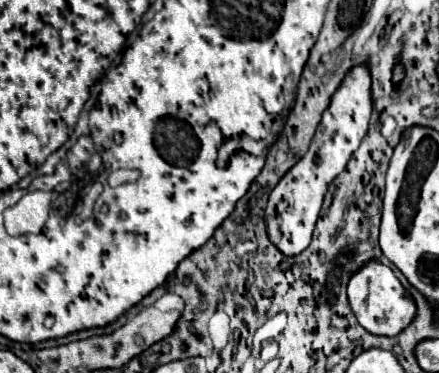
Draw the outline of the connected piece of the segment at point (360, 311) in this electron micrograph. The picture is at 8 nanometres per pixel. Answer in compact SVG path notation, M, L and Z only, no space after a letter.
M370 261L356 275L352 275L348 283L348 299L358 323L372 335L394 337L404 331L416 317L416 305L412 297L406 295L406 289L396 279L392 269L378 261Z

